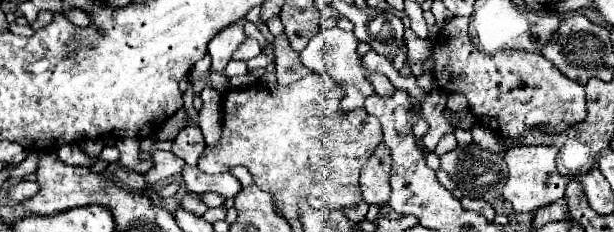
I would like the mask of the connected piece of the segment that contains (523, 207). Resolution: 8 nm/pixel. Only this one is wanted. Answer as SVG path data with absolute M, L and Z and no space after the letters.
M520 145L506 151L504 159L508 163L508 181L504 185L504 199L508 199L516 213L532 213L544 205L550 205L552 201L564 197L566 189L566 177L558 175L557 156L559 150L548 145Z

